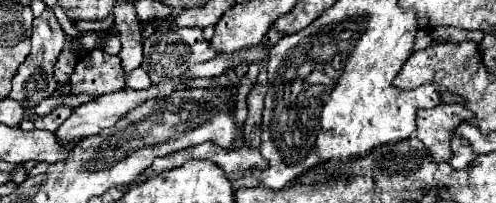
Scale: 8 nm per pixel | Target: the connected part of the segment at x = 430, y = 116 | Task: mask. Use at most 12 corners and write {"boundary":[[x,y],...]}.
{"boundary":[[462,104],[416,110],[416,136],[432,160],[450,158],[450,138],[472,118]]}

